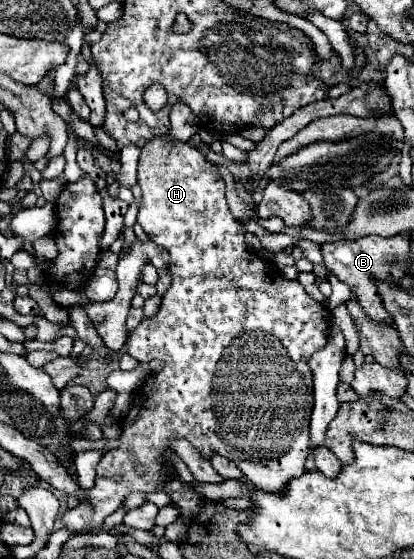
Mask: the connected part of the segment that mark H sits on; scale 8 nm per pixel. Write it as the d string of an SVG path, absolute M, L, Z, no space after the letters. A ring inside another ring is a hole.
M169 135L153 137L141 149L137 179L143 193L137 223L153 243L169 251L169 273L173 281L161 299L159 313L139 323L129 335L126 347L139 363L157 359L165 361L165 369L153 373L141 391L135 393L115 451L107 451L97 465L95 487L89 489L77 507L63 515L63 525L77 533L89 527L101 527L103 519L117 511L129 493L161 491L169 479L167 469L173 469L173 463L163 455L171 449L173 439L187 439L205 459L223 455L235 461L255 487L281 495L291 479L305 473L309 417L313 409L309 357L319 347L325 347L331 327L331 313L325 305L309 297L299 281L287 281L273 261L265 261L259 253L245 247L245 229L229 211L225 183L217 167L201 151ZM237 335L241 335L239 343L233 341Z

